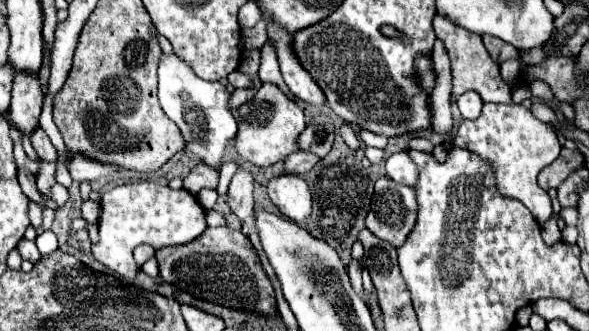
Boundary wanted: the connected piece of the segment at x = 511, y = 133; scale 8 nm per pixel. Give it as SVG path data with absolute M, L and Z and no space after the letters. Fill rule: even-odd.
M484 103L478 121L462 121L454 137L454 143L456 147L468 149L476 153L480 159L484 159L486 163L490 163L490 167L494 169L496 189L500 191L500 195L524 203L538 223L544 223L552 215L548 193L538 187L536 177L546 165L550 165L560 155L562 145L556 137L556 131L548 123L538 121L532 115L532 111L516 103L512 105ZM520 161L526 163L520 165Z

